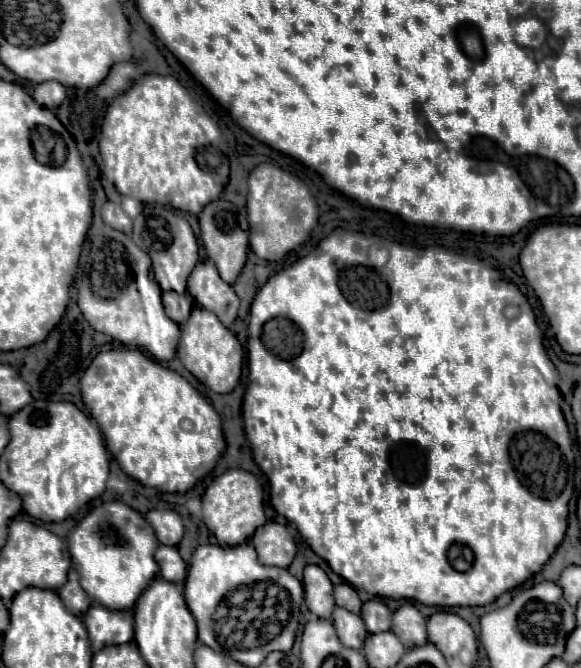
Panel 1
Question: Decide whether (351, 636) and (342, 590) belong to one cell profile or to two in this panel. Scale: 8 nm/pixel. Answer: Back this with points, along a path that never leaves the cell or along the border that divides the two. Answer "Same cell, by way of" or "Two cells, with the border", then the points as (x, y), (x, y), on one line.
Two cells, with the border (337, 607), (342, 607), (343, 609), (349, 610), (351, 613), (361, 615)

